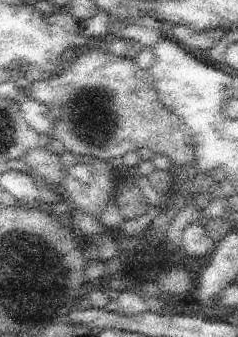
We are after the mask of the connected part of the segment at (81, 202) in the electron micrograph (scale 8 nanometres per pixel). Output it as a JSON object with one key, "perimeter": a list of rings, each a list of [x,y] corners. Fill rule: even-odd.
{"perimeter":[[[63,152],[60,156],[63,160],[63,171],[65,172],[61,184],[64,187],[66,199],[79,207],[80,216],[87,214],[97,220],[101,219],[103,209],[109,203],[113,203],[115,184],[113,182],[112,167],[106,161],[96,157],[89,157],[89,155]]]}

